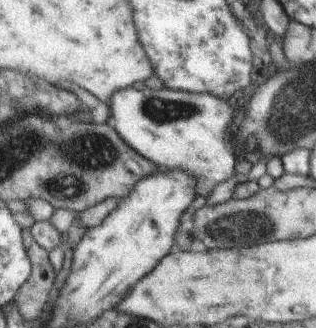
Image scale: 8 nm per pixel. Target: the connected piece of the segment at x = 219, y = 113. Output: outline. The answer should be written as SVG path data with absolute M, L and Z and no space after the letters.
M129 87L129 88L128 88L128 89L122 89L122 91L115 91L115 92L114 92L114 95L112 95L112 97L110 97L110 103L109 103L109 104L107 104L107 103L106 103L106 101L105 101L105 104L106 104L106 105L108 105L108 109L109 109L109 113L110 113L110 115L111 115L111 123L112 123L112 125L113 125L113 127L114 127L114 130L116 130L116 131L118 131L118 133L119 133L119 134L120 134L120 137L123 137L123 139L124 139L124 141L126 141L126 142L127 142L127 144L128 144L128 145L131 145L131 146L132 146L132 147L133 147L133 148L134 148L134 149L135 149L135 150L136 150L136 151L138 151L138 153L141 153L141 154L142 154L142 155L143 155L143 156L144 156L144 157L148 157L148 159L152 159L152 161L154 161L154 163L160 163L160 165L166 165L166 167L178 167L178 169L182 169L182 171L188 171L188 175L191 175L191 176L192 176L192 177L195 177L195 178L196 178L196 179L198 179L198 178L200 178L200 179L201 179L201 180L208 180L208 181L210 181L210 182L212 182L212 183L216 183L216 184L217 184L217 183L220 183L220 181L224 181L224 179L228 179L228 177L230 177L230 175L232 175L232 173L234 173L234 157L232 157L232 147L230 147L230 143L228 143L228 129L226 129L226 125L228 125L228 121L230 121L230 107L228 107L228 105L226 105L226 101L220 101L220 99L216 99L216 97L210 97L210 95L188 95L188 93L180 93L180 91L168 91L168 89L156 89L156 91L152 91L152 89L142 89L142 91L138 91L138 89L134 89L134 87Z

